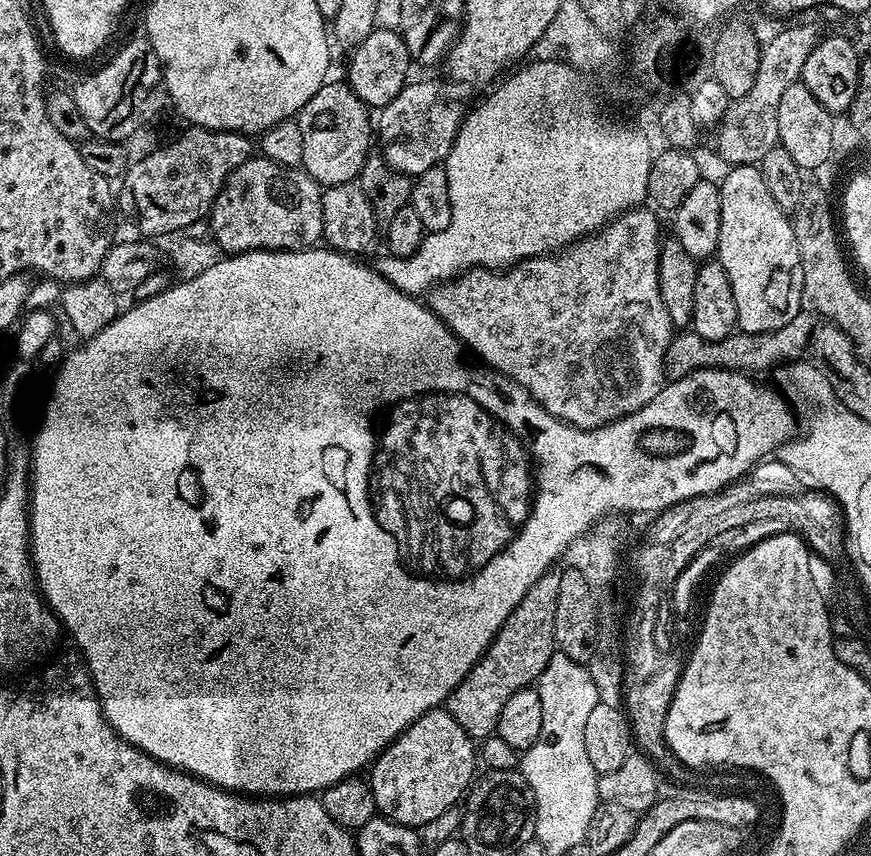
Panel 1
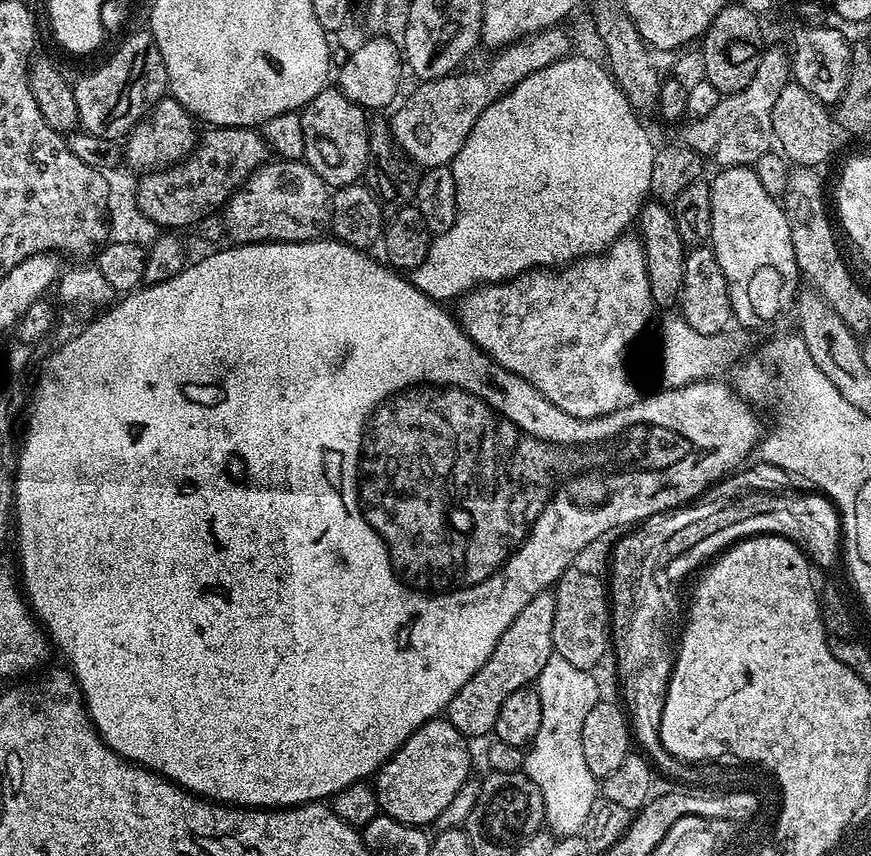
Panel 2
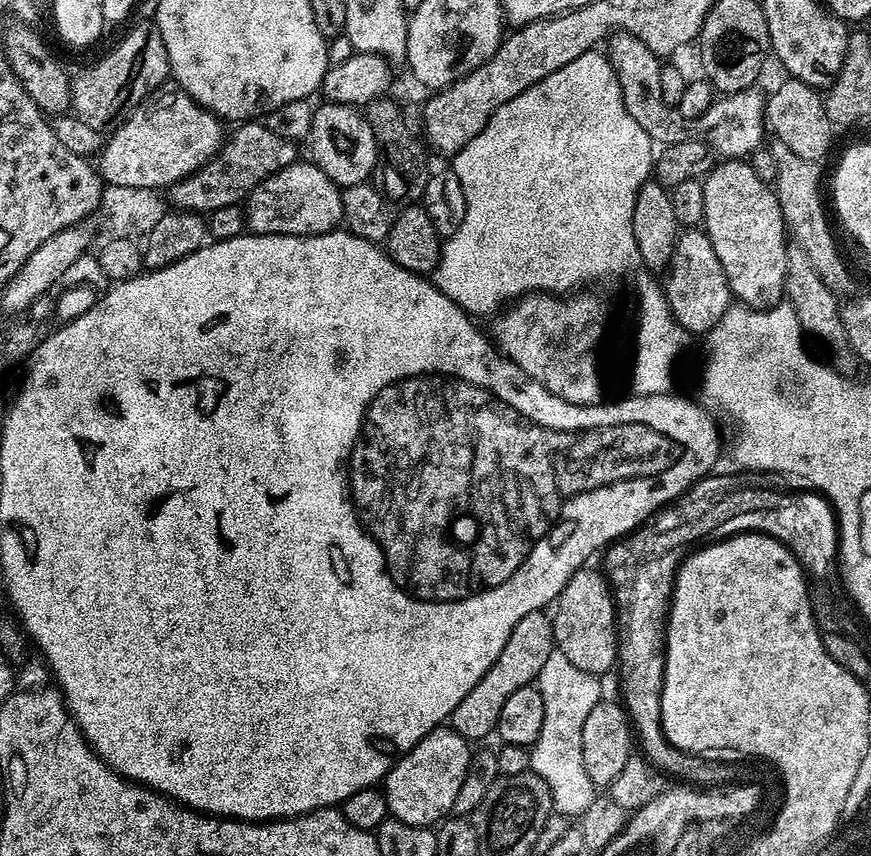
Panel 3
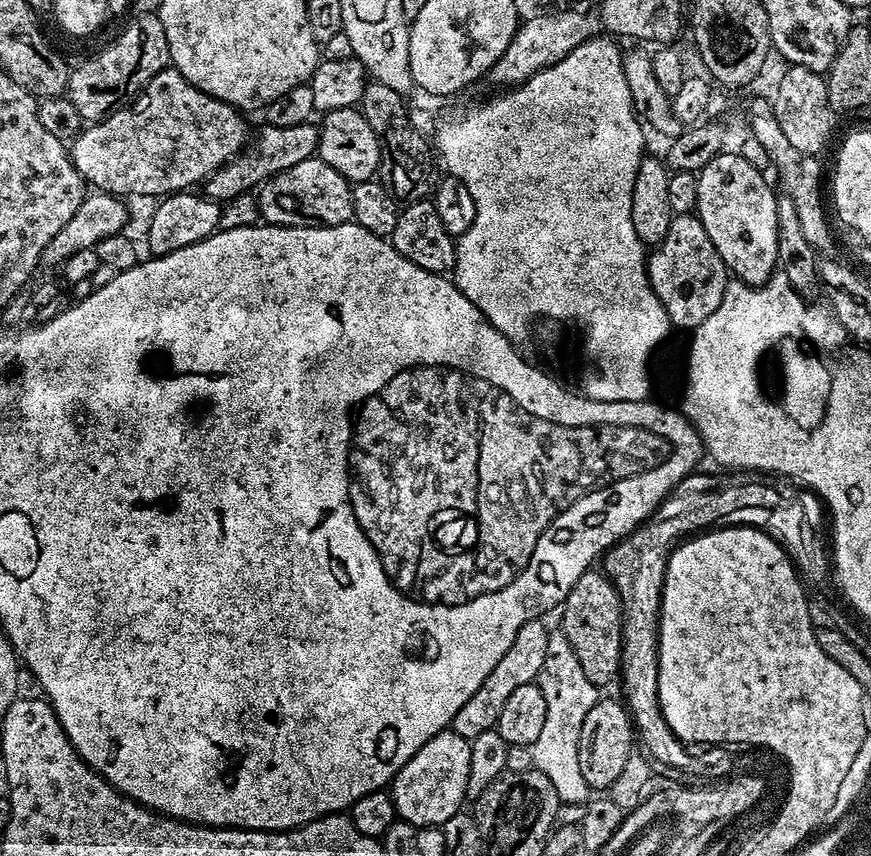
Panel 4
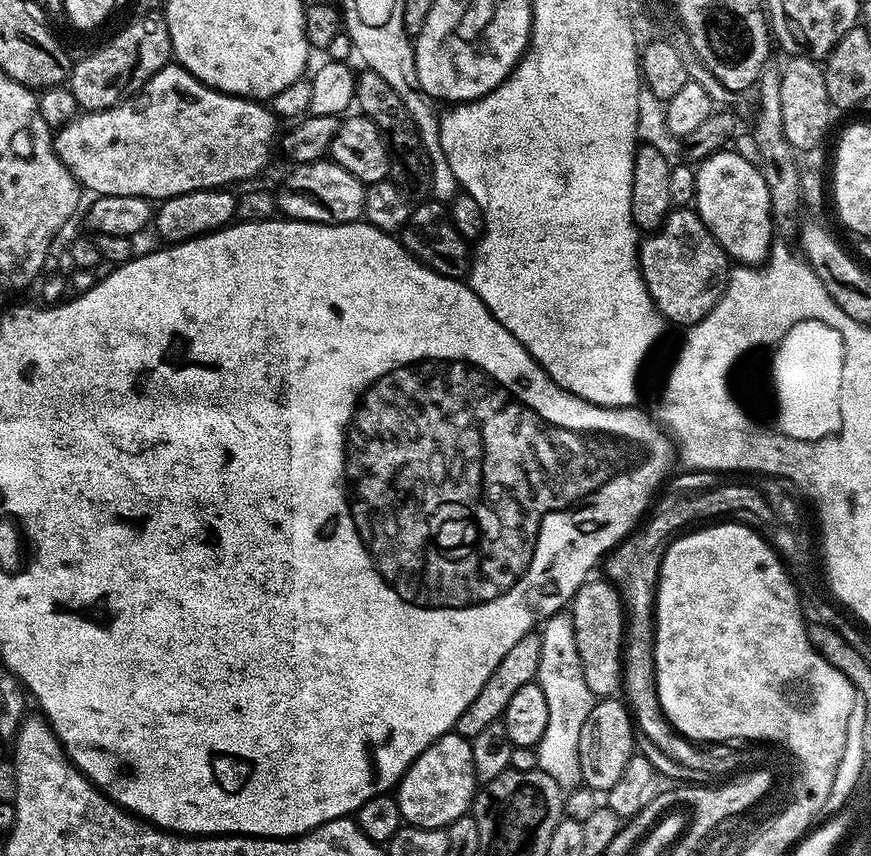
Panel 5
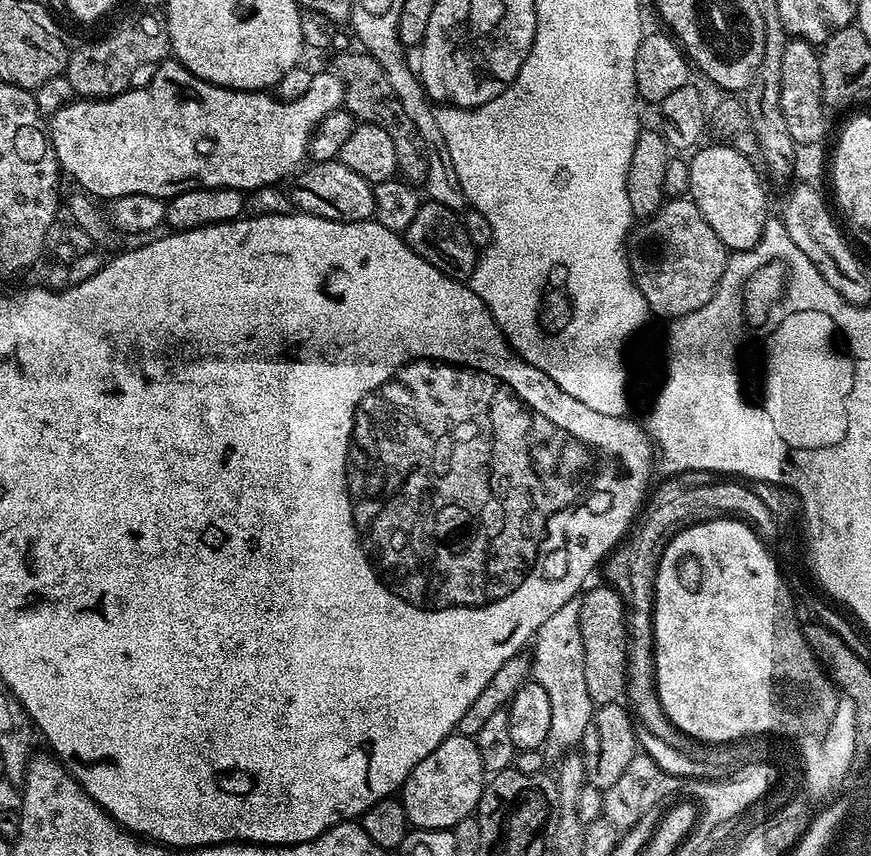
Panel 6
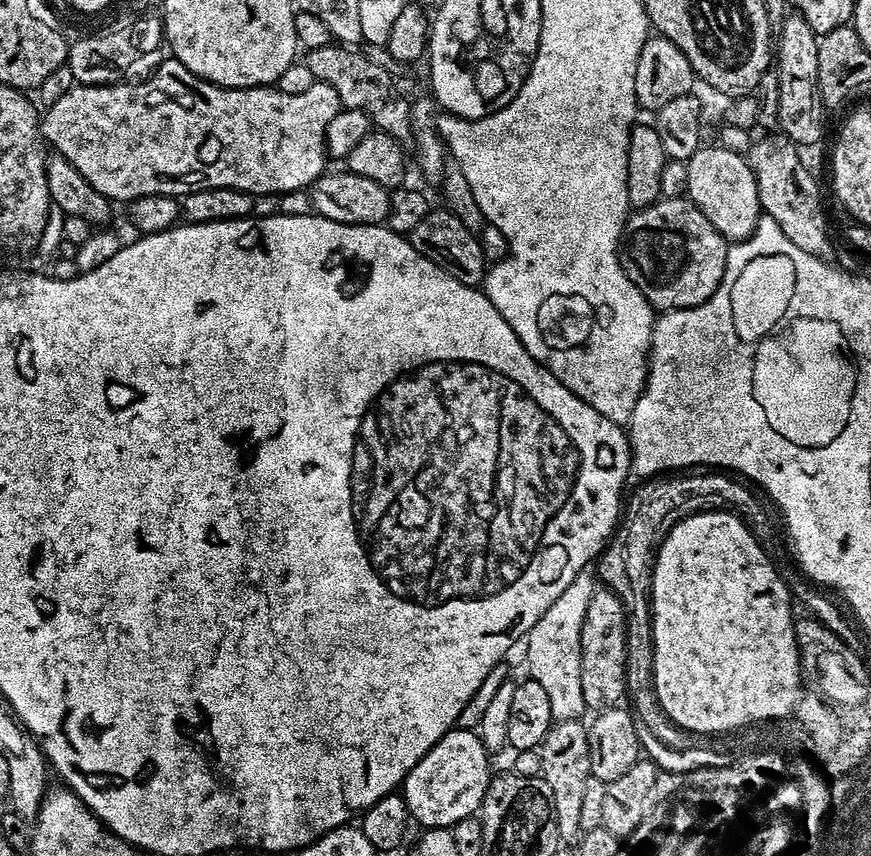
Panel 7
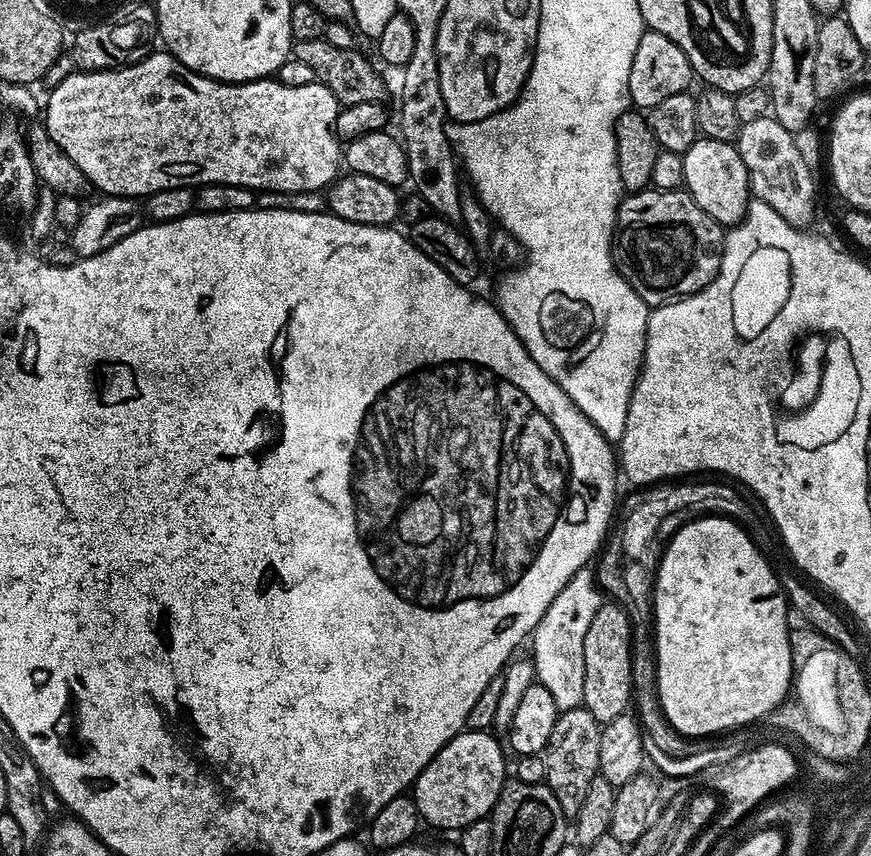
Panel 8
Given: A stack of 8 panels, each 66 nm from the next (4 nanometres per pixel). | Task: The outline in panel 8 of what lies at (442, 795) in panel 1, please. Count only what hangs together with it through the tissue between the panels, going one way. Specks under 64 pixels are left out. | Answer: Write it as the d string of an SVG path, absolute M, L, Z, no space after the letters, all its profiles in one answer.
M465 730L459 732L418 774L415 784L410 789L410 795L416 801L420 811L420 819L425 825L433 824L436 828L456 828L462 830L470 826L470 822L485 819L491 813L492 807L498 802L498 794L504 788L504 752L506 748L491 736L488 730Z

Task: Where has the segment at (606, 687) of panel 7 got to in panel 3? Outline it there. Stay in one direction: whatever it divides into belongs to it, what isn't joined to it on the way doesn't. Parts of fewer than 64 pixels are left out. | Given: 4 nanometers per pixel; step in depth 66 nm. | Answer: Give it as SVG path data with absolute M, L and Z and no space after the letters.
M592 566L577 570L566 582L554 601L556 613L551 613L555 651L566 654L578 670L600 678L617 663L616 645L616 604L612 600L612 590L608 587L605 573L595 572Z

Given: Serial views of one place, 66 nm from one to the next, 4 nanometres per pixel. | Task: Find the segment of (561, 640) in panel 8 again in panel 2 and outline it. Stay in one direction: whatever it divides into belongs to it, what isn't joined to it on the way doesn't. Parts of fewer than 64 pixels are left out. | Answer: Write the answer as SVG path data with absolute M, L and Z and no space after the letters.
M553 655L535 678L534 687L542 702L542 726L524 757L524 772L538 786L544 803L547 827L557 837L574 836L583 829L586 814L598 798L598 777L590 774L582 754L582 722L602 698L593 673Z

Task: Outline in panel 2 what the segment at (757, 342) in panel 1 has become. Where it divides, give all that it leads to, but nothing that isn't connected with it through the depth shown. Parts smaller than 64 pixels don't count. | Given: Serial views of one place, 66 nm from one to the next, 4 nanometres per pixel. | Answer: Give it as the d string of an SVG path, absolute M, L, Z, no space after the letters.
M674 312L663 313L663 316L660 320L658 326L658 370L660 372L660 378L662 380L661 385L664 388L681 388L684 385L690 385L696 383L697 380L708 380L708 379L719 379L726 376L726 372L729 369L731 371L739 362L742 360L746 353L751 351L751 348L755 345L753 331L751 329L742 328L739 326L730 326L722 331L719 331L718 334L703 334L699 333L698 330L693 330L690 327L690 324L684 320L684 318Z

